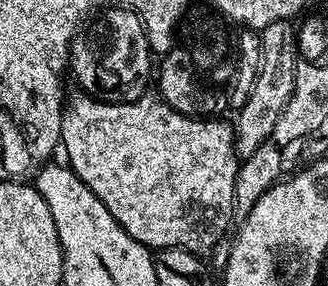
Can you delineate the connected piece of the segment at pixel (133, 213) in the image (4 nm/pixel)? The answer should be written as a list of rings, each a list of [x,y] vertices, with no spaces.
[[[147,92],[135,102],[107,102],[94,96],[81,96],[82,98],[69,99],[68,105],[62,111],[62,141],[61,149],[66,149],[65,161],[71,170],[112,212],[112,216],[122,225],[128,236],[135,238],[142,246],[153,248],[155,251],[164,248],[184,248],[188,252],[199,256],[206,256],[214,247],[223,241],[230,221],[236,218],[236,195],[238,192],[238,168],[240,159],[234,147],[234,127],[229,121],[221,122],[218,116],[191,116],[176,112],[167,102],[163,102],[157,93]]]

